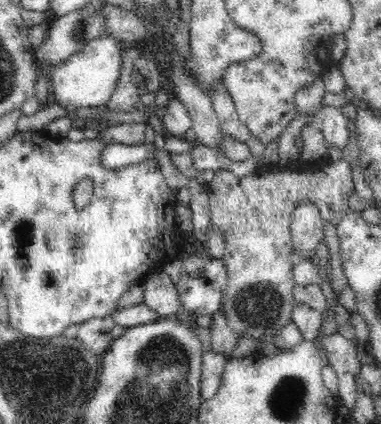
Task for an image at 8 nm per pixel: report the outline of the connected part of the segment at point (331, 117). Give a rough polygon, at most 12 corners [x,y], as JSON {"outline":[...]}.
{"outline":[[324,106],[318,124],[328,145],[341,150],[351,137],[341,107]]}

